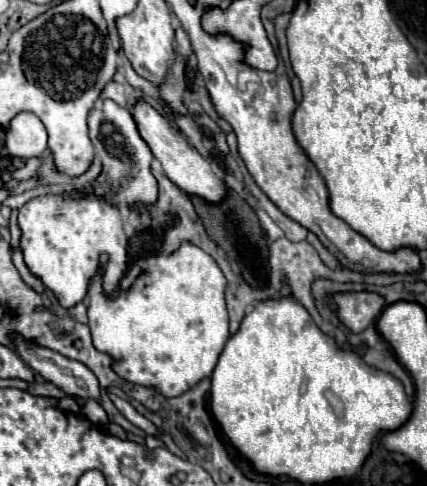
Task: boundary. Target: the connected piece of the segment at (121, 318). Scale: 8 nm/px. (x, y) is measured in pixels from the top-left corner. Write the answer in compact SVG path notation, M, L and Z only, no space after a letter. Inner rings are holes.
M182 244L172 256L154 254L134 262L124 274L116 298L108 298L102 292L100 280L96 278L83 300L88 309L88 324L94 346L116 360L114 370L118 370L120 378L142 386L154 386L162 396L178 396L212 374L230 336L224 286L226 278L218 264L192 244Z

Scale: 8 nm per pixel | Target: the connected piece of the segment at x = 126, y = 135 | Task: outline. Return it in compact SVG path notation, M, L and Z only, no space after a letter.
M104 100L98 106L92 108L88 116L88 128L90 128L90 140L96 150L96 154L102 158L102 172L90 186L88 194L62 194L64 198L102 198L110 206L126 206L134 208L136 204L148 206L158 202L158 182L150 172L152 152L148 144L142 140L142 136L136 130L136 122L128 108L118 106L112 100Z

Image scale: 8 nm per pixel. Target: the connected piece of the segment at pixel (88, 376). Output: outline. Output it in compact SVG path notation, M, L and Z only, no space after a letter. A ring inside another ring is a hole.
M14 336L14 344L16 344L16 352L20 354L20 358L34 372L54 382L66 394L80 396L86 400L88 398L96 400L96 394L100 394L100 384L86 366L74 366L70 358L64 358L62 354L36 346L32 342L24 342L18 336Z

